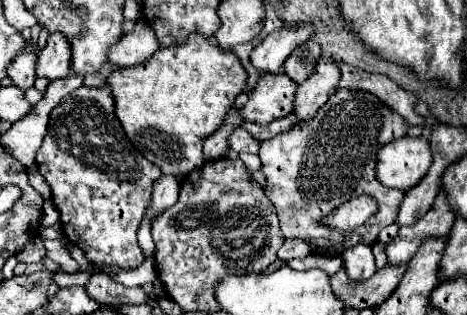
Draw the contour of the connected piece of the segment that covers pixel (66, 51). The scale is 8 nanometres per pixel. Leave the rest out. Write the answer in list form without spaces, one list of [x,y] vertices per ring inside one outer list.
[[[53,33],[47,39],[47,45],[37,53],[37,77],[49,81],[65,79],[69,75],[71,49],[67,39],[61,33]]]

